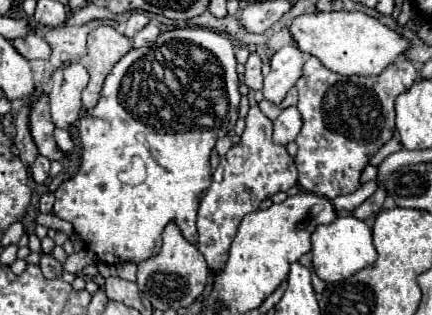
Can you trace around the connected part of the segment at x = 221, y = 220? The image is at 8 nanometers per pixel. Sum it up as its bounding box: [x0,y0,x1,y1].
[197,103,297,273]

